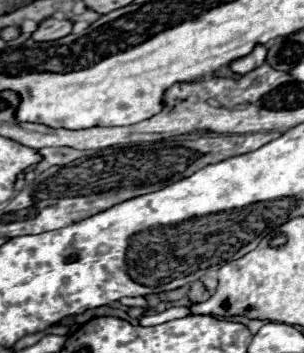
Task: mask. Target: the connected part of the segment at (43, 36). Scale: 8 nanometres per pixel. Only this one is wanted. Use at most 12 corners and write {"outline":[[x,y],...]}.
{"outline":[[45,18],[33,40],[47,42],[71,32],[69,20]]}

